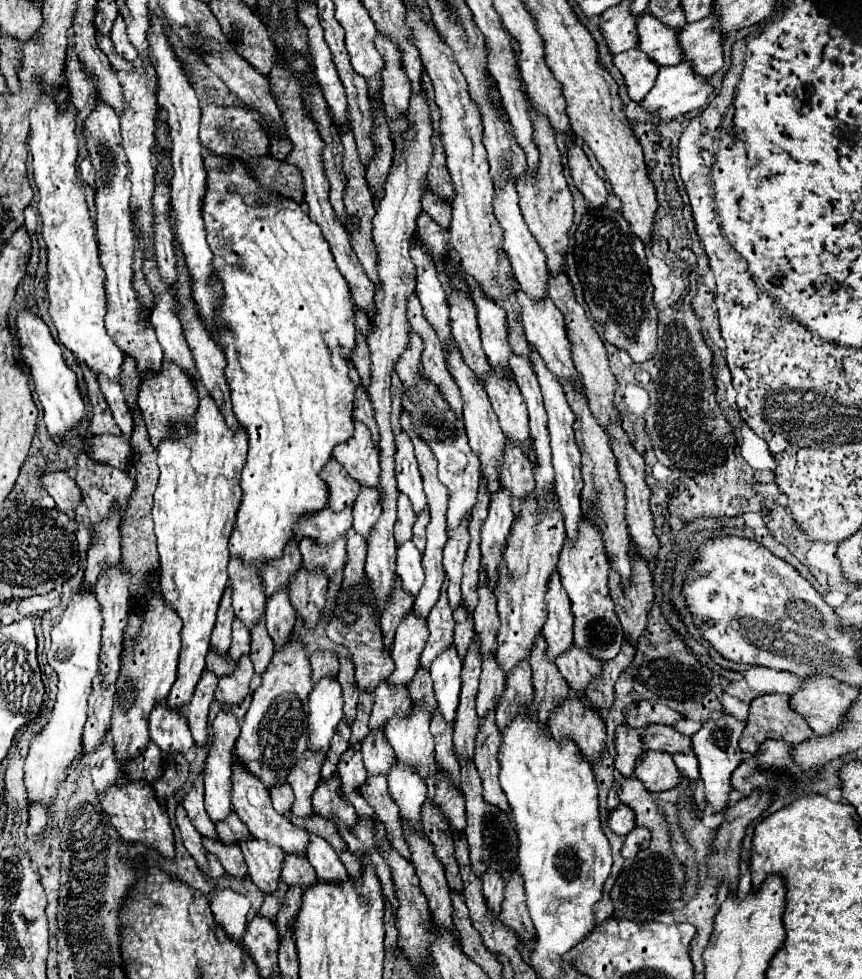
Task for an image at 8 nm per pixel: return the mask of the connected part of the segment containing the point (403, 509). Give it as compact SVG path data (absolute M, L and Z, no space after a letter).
M399 495L397 501L397 521L395 521L395 539L397 543L405 543L413 537L413 523L415 523L415 511L407 495Z

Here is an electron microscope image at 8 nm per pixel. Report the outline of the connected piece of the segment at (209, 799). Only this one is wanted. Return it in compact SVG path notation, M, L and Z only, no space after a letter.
M221 711L213 725L213 741L211 741L211 747L209 747L209 755L205 759L205 771L203 771L203 777L205 777L205 809L211 817L211 821L221 821L229 815L231 811L231 761L233 761L233 745L239 737L239 721L237 717L231 713L231 711Z

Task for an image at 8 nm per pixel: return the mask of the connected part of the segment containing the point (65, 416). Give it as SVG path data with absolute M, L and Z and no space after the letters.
M19 309L15 323L17 323L15 335L17 335L19 347L21 347L19 355L21 355L21 361L31 371L31 379L35 383L35 393L37 393L41 405L43 405L43 421L47 425L51 439L55 443L61 443L61 439L65 437L69 427L77 425L87 415L83 397L79 395L79 389L77 389L77 377L67 367L67 363L61 355L61 347L51 337L49 327L43 323L43 319L39 315L31 313L29 309Z

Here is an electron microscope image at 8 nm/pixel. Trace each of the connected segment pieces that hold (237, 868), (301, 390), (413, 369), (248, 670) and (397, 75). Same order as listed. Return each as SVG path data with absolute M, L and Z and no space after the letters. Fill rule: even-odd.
M203 837L203 845L219 859L219 863L223 865L223 869L225 869L229 875L239 877L239 879L247 875L245 859L243 859L243 853L241 853L239 845L225 845L223 841L205 839L205 837Z
M207 151L205 157L205 171L207 171L207 195L205 195L205 203L203 203L203 221L205 221L205 231L207 231L207 243L213 251L213 265L217 271L217 279L223 283L225 287L225 303L219 309L219 321L229 325L223 327L219 333L221 345L225 349L225 357L227 357L227 381L231 387L231 401L233 401L233 411L237 415L239 425L243 427L243 431L247 433L247 441L249 441L249 453L247 453L247 463L243 467L241 473L241 487L243 487L243 501L241 507L237 511L237 523L229 541L229 551L231 557L241 557L245 563L255 561L255 565L261 569L265 559L277 559L283 553L283 547L295 539L293 533L293 525L301 519L301 515L305 513L315 513L319 509L323 509L327 505L329 499L329 487L325 485L325 481L319 477L319 471L323 469L323 465L329 461L333 449L337 443L343 443L351 437L351 417L353 417L353 391L355 385L349 379L349 361L351 361L351 351L355 349L355 321L353 321L353 299L347 287L347 281L341 277L335 259L331 255L331 249L327 245L327 241L321 235L319 225L315 225L309 215L301 209L299 203L285 199L281 195L269 193L265 189L261 189L257 185L257 181L253 179L253 175L245 169L241 159L231 159L225 155L215 155L213 151ZM245 193L259 193L261 197L265 197L265 203L257 203L253 207L243 203L243 195Z
M409 331L409 345L403 351L403 355L395 363L395 371L405 387L415 385L421 371L421 353L423 353L423 341L415 331Z
M241 657L231 675L219 677L219 685L217 685L217 693L215 693L217 701L221 701L223 705L241 703L243 697L251 693L251 689L249 689L251 677L253 677L253 663L249 657Z
M377 35L375 47L385 59L383 69L383 103L387 119L395 119L401 113L407 113L409 97L411 97L411 85L401 69L401 53L397 45L393 45L387 37Z

